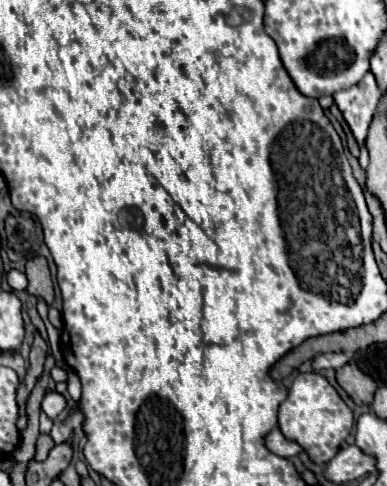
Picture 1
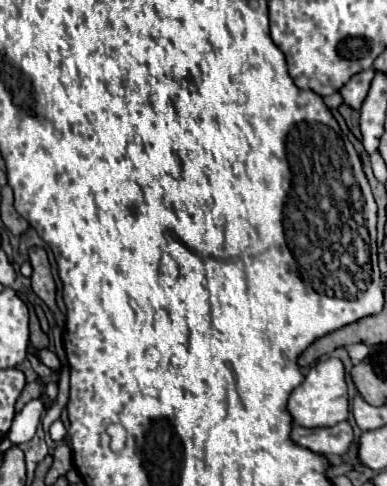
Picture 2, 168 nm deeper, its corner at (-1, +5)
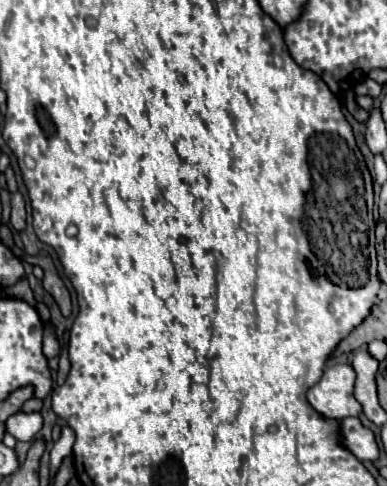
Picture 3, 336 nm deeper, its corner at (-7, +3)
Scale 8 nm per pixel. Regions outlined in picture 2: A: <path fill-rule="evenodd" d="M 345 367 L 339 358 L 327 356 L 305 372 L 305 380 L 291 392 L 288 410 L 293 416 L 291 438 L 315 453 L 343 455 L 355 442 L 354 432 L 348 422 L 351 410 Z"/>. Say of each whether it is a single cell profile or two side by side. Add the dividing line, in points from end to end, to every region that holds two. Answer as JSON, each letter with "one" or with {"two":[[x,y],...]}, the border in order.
{"A":{"two":[[347,420],[339,421],[333,425],[316,427],[307,427],[296,422],[294,423]]}}

